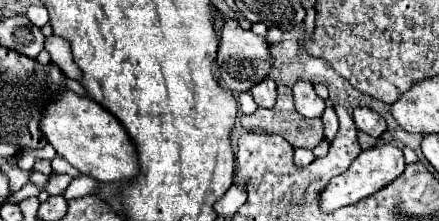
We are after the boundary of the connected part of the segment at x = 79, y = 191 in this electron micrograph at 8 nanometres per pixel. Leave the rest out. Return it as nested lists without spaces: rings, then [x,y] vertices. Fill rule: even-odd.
[[[80,175],[80,177],[72,179],[64,197],[76,199],[76,197],[86,197],[86,195],[96,195],[96,187],[98,187],[98,183],[94,179],[90,179],[86,175]]]

